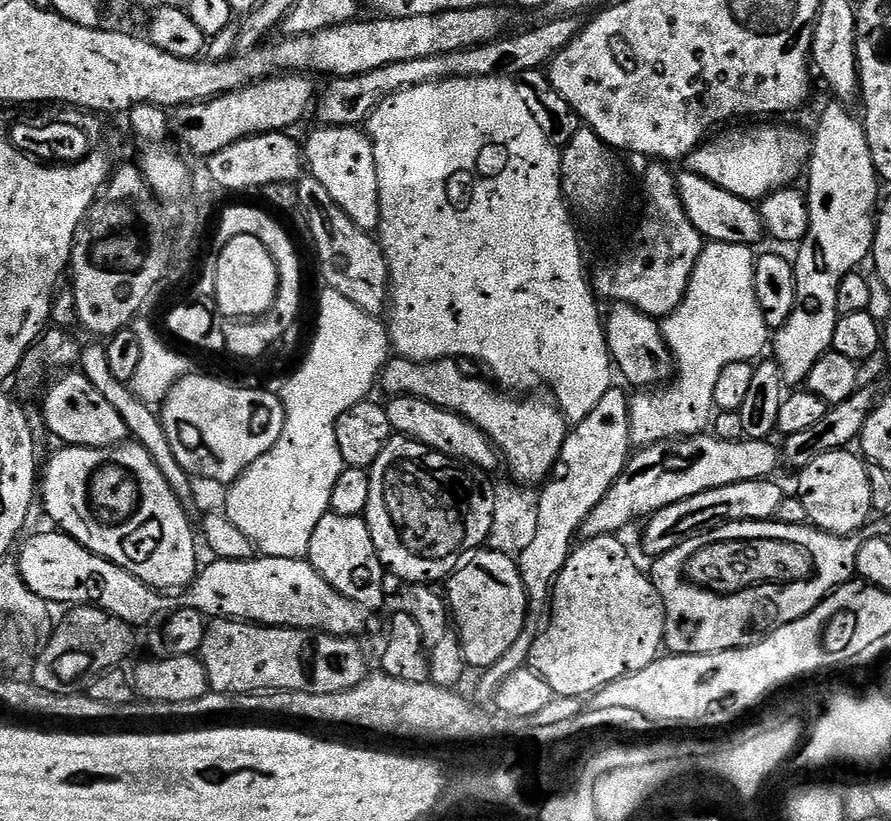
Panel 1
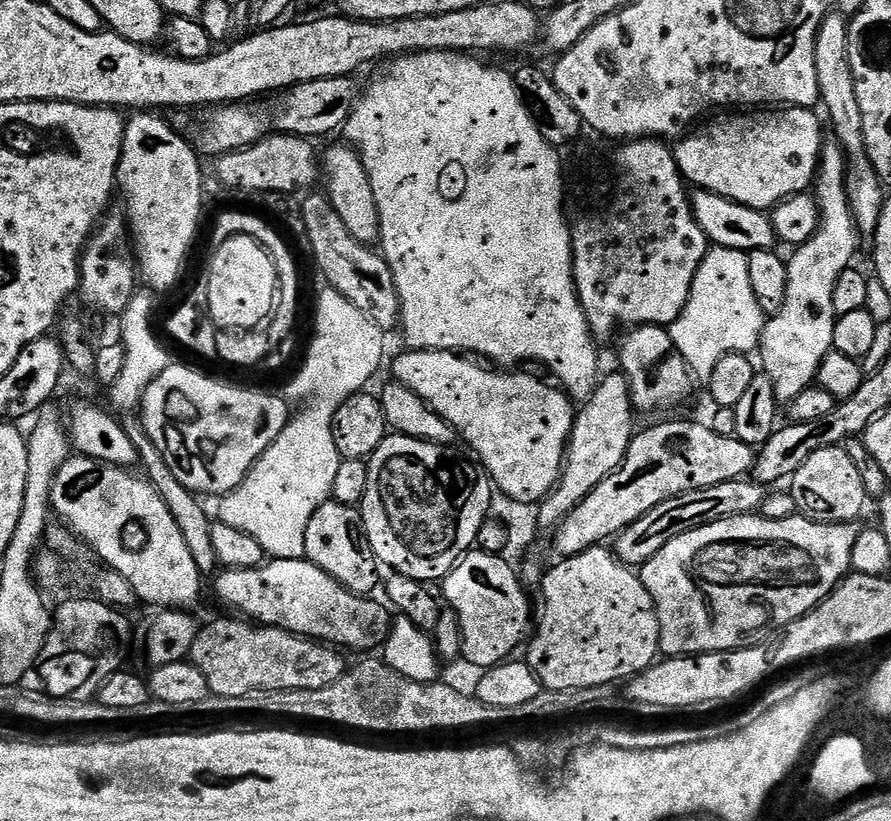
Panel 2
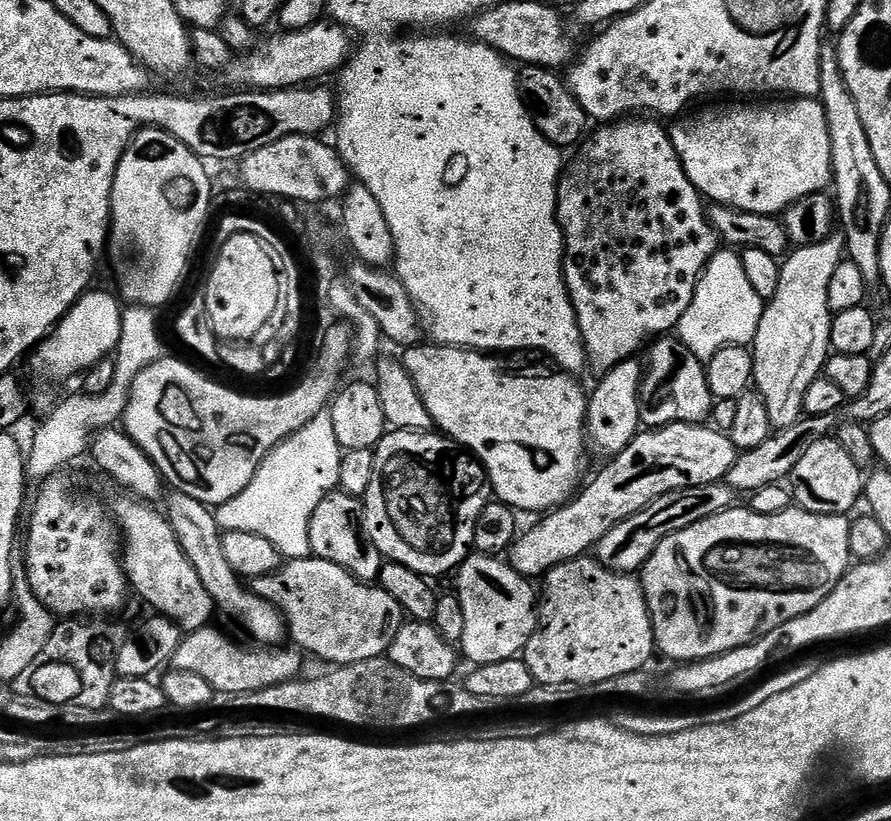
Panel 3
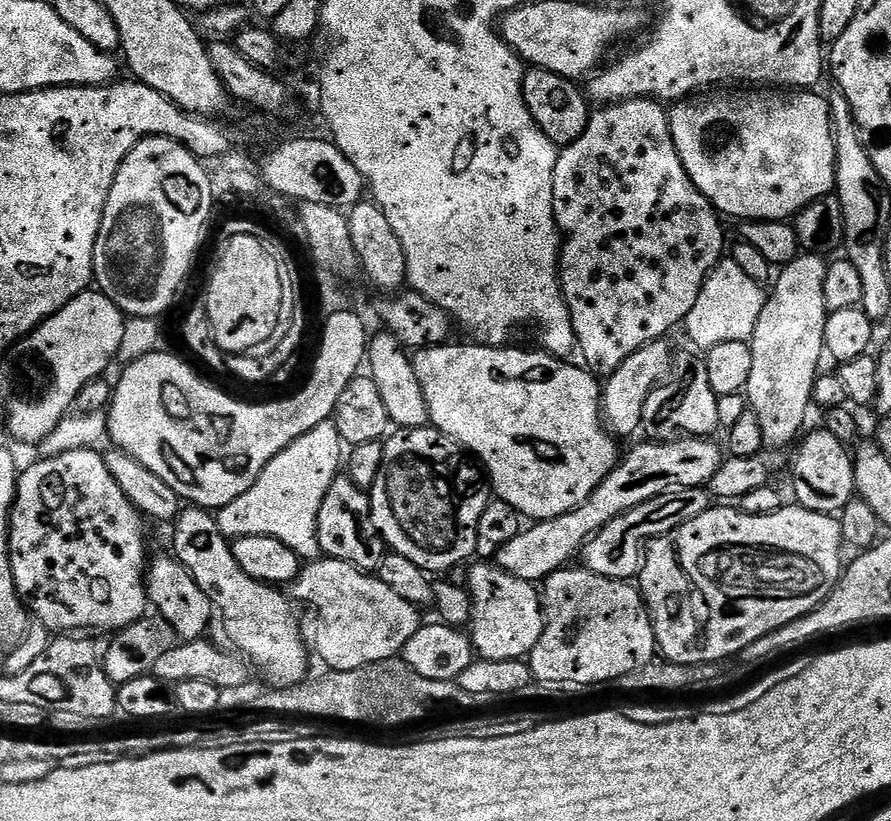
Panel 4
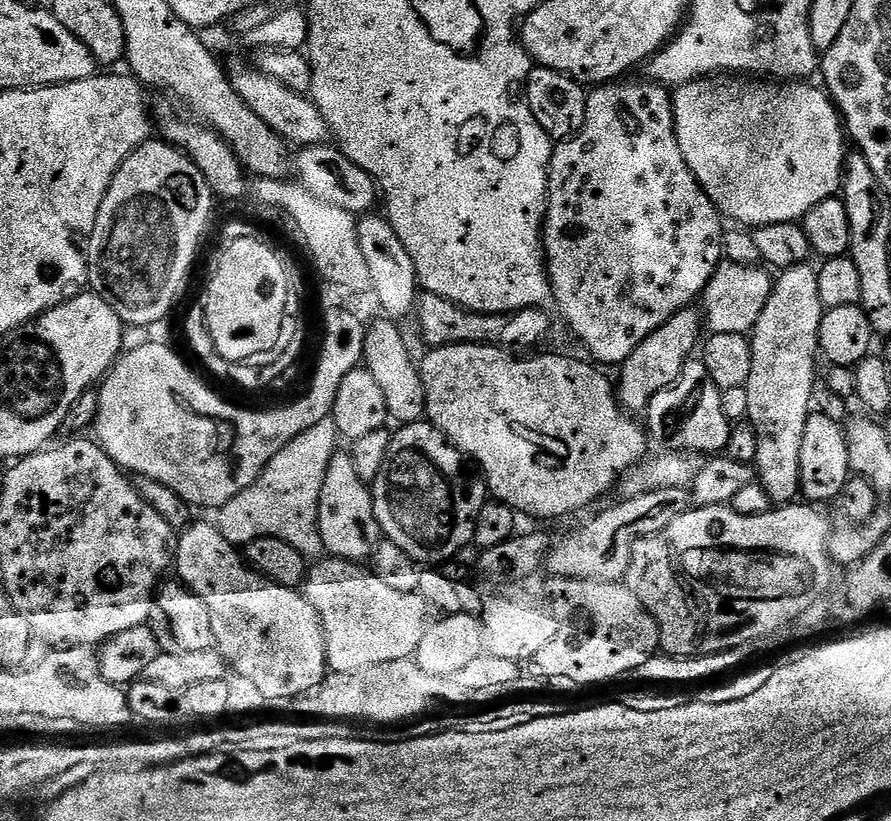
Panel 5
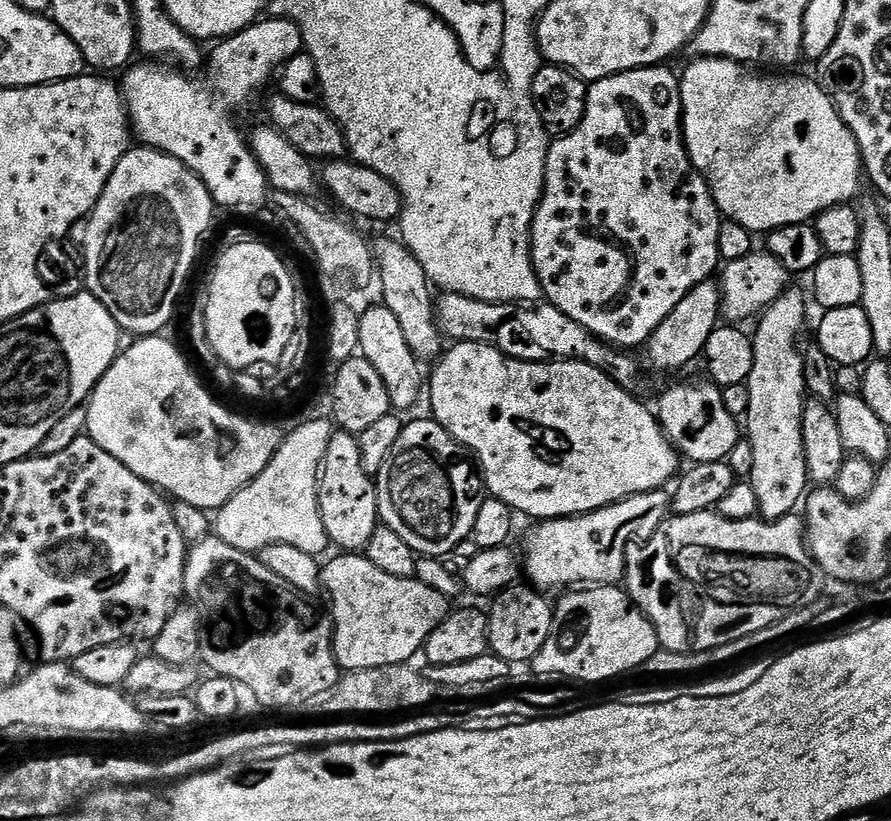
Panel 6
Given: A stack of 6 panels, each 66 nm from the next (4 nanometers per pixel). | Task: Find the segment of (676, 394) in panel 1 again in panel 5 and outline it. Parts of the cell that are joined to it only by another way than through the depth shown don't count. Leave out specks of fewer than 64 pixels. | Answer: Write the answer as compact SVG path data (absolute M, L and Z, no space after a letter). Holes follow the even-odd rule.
M721 263L710 278L710 282L704 287L702 316L706 321L707 331L718 334L751 333L772 293L774 280L771 275L768 277L767 274L769 275L760 266Z

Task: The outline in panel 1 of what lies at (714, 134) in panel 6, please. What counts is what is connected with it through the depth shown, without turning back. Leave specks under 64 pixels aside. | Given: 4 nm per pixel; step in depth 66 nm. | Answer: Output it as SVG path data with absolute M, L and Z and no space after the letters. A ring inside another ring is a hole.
M760 122L757 123L760 124L757 128L736 128L733 132L722 133L721 136L713 135L686 157L687 171L722 186L722 190L730 190L730 194L738 198L753 202L763 200L765 196L780 188L789 187L795 181L792 179L799 172L801 175L805 171L810 159L810 140L807 135L803 136L796 128L787 128L784 124L772 123L776 122Z

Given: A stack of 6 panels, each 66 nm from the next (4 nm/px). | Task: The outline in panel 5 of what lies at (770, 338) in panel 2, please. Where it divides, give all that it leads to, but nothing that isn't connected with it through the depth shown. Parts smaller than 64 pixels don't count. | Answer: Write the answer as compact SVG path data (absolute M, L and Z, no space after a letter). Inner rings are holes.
M811 263L799 264L783 269L775 277L770 298L750 333L752 365L746 385L749 392L746 420L757 436L754 467L758 482L776 506L787 506L801 495L802 434L813 407L812 390L818 383L816 356L818 360L820 323L826 309L818 298L817 269L812 267Z

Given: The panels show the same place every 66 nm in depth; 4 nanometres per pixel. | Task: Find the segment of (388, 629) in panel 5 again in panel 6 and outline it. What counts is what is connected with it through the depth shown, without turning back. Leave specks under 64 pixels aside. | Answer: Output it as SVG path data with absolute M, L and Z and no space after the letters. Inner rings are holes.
M336 554L322 568L322 584L332 595L332 630L336 663L345 673L407 664L450 611L449 601L421 580L394 578L374 566L364 554Z

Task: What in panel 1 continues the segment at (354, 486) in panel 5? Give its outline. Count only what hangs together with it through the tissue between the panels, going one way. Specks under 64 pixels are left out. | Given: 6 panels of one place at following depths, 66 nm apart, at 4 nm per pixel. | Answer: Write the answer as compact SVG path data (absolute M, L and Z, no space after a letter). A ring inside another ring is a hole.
M329 510L322 522L314 526L306 559L318 574L322 574L327 584L334 586L338 594L350 598L350 602L358 602L358 606L369 610L383 606L386 569L376 552L374 538L364 516L347 516Z

